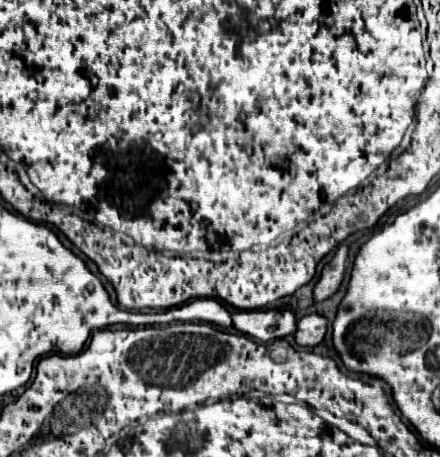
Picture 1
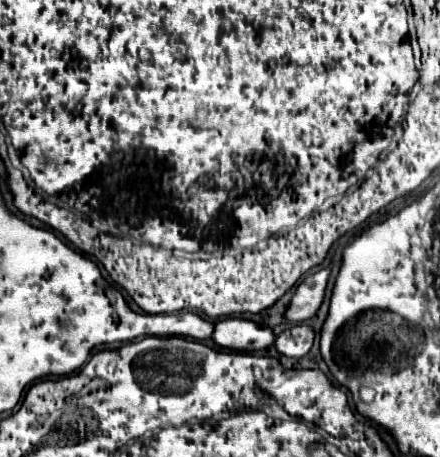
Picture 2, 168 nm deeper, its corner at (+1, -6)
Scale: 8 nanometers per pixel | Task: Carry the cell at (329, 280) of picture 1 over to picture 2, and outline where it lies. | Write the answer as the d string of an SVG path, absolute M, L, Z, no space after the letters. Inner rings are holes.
M321 269L309 277L305 277L297 289L295 289L295 295L289 303L289 307L285 309L283 317L291 323L301 323L301 321L307 321L311 319L319 305L323 303L323 295L325 295L325 285L327 285L327 279L329 279L329 269Z

